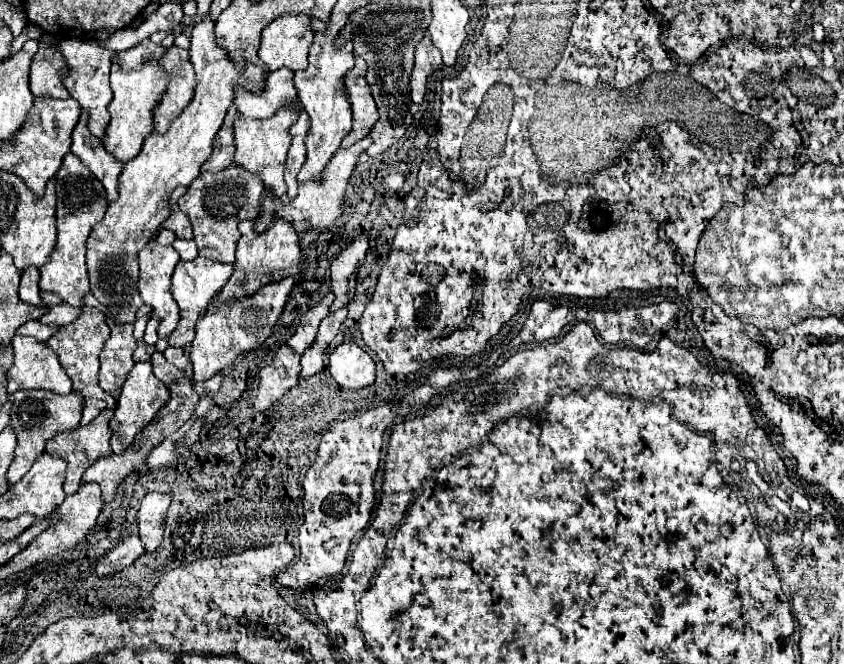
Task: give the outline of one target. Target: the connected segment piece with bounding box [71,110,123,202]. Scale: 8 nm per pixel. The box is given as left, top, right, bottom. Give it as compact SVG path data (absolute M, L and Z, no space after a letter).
M81 112L81 118L73 130L73 144L71 152L101 180L107 190L107 200L117 198L117 178L123 170L123 164L117 164L109 152L101 148L101 140L91 134L89 126L89 112Z

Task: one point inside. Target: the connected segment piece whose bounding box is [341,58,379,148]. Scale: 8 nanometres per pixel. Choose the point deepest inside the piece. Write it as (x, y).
(365, 116)

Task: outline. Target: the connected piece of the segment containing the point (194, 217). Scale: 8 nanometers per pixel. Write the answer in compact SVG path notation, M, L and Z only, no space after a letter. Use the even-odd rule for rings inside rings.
M231 164L217 174L203 172L197 180L193 180L187 192L177 200L177 206L189 216L193 224L199 256L207 256L211 260L233 260L232 252L239 236L237 224L239 220L247 220L257 212L257 200L261 200L261 196L263 184L257 180L257 176L249 176L249 172L237 168L237 164Z

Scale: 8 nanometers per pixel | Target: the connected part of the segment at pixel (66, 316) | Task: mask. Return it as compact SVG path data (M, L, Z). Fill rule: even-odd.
M55 304L55 306L49 306L49 312L45 312L39 318L39 322L49 324L49 326L57 326L57 324L69 324L77 316L79 316L79 310L77 308L71 308L67 304Z

